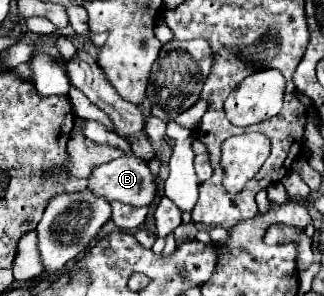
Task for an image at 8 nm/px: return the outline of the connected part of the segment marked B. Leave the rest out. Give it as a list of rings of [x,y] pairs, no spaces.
[[[116,158],[108,164],[92,168],[88,188],[104,200],[118,200],[130,206],[148,206],[156,196],[158,178],[138,158]]]

